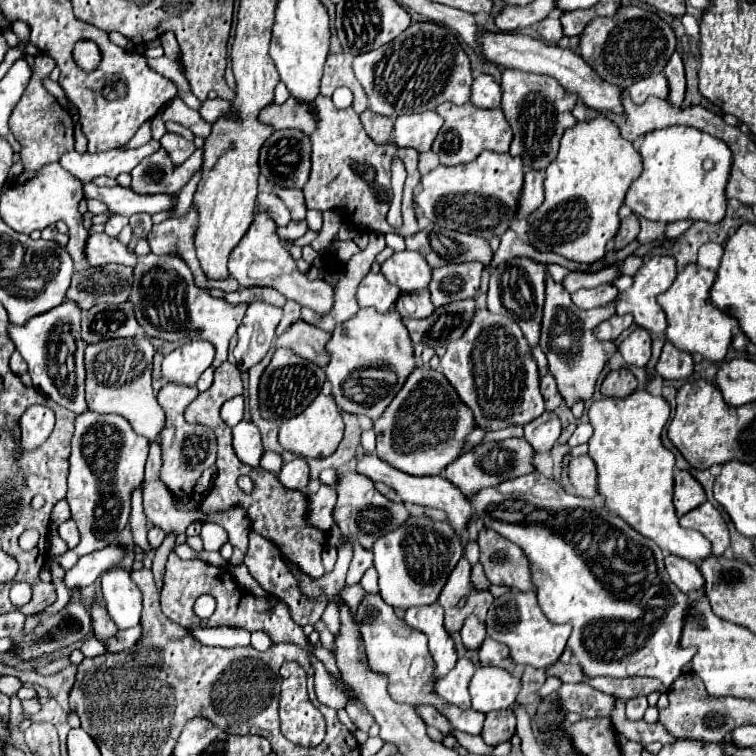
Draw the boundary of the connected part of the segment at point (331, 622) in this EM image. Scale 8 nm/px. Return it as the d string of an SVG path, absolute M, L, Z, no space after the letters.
M327 604L327 610L323 612L321 620L323 620L323 624L325 624L333 634L337 634L339 620L337 620L337 608L333 608L333 604Z

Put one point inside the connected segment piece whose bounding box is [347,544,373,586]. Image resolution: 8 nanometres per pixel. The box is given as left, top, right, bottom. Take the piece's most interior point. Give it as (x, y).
(362, 560)

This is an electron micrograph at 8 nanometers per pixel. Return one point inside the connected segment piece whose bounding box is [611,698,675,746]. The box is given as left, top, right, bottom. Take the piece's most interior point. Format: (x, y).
(640, 731)

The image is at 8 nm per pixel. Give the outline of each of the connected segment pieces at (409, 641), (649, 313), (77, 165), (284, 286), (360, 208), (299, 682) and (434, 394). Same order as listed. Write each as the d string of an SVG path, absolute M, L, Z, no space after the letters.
M365 594L365 598L361 600L361 604L355 612L355 620L359 624L359 630L361 630L361 636L365 642L369 666L375 672L383 672L389 676L389 692L391 692L393 700L411 704L411 706L433 704L453 724L453 728L467 732L467 734L481 734L485 714L481 714L477 710L463 710L459 706L449 706L441 698L431 694L433 660L427 650L427 638L423 632L417 632L417 630L409 628L403 620L399 620L395 610L389 604L385 604L379 594Z
M653 256L639 268L639 272L633 278L635 280L633 286L617 296L617 314L631 314L635 318L635 324L649 332L665 332L667 320L663 308L657 304L657 296L673 284L675 276L677 276L677 264L673 256Z
M151 140L139 148L115 148L113 152L99 152L99 154L81 154L77 150L67 152L61 156L59 164L77 176L83 184L91 182L97 176L117 178L121 172L131 172L143 158L155 154L161 148L159 140Z
M259 212L255 214L253 224L249 226L247 234L241 238L241 242L235 246L235 250L229 256L229 272L241 286L269 286L279 290L285 298L291 298L299 302L301 306L307 306L319 314L325 314L333 306L333 288L323 280L317 278L315 282L307 280L305 274L301 274L295 266L295 260L289 252L285 252L285 246L281 244L277 236L277 226L269 218L269 214Z
M317 96L315 98L315 112L317 112L317 132L313 132L311 144L311 176L307 184L303 186L307 208L317 210L335 210L343 208L347 210L347 220L359 228L369 228L379 234L393 232L393 228L387 224L386 216L393 190L391 190L391 158L399 156L405 162L407 168L407 180L403 188L402 207L405 216L409 216L409 226L401 226L397 230L399 236L407 238L419 231L415 210L413 210L413 188L419 184L419 172L417 172L417 150L415 148L399 148L393 142L377 144L369 140L365 128L361 126L361 120L353 108L335 108L333 100L329 96Z
M289 662L281 666L281 676L283 676L283 684L281 684L281 700L279 700L279 718L281 718L283 736L299 746L317 746L325 738L325 718L309 702L307 686L305 686L307 680L305 670L299 664Z
M417 366L385 412L375 420L377 456L393 468L413 476L441 474L459 458L473 428L473 410L457 396L451 382L439 370Z

